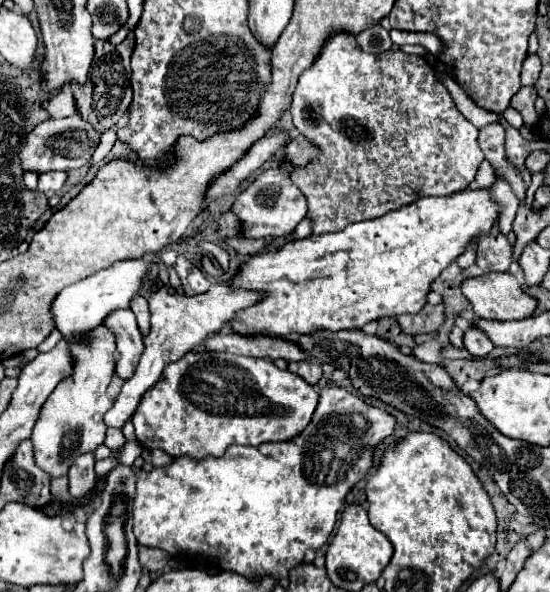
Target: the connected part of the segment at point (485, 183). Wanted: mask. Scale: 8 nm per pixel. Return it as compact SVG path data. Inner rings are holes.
M484 160L484 162L480 164L480 170L478 170L478 174L476 174L476 180L472 182L470 188L490 188L494 180L496 180L496 178L494 178L494 170L492 170L492 166Z

